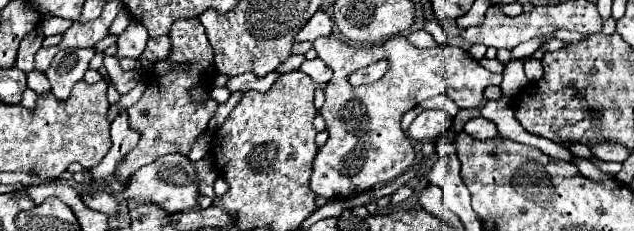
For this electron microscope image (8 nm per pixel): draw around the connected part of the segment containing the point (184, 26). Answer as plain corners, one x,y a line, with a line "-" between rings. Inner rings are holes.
197,17
177,19
171,25
169,39
171,39
171,51
165,61
175,65
175,69
169,69
163,75
157,75
155,69
149,71
145,77
147,89
145,89
143,97
133,107
125,109
129,127
139,131
141,137
139,137
139,143
135,145
135,149
131,153
127,153
125,159
117,165
115,179
119,185
125,185
137,169
153,163
155,159
159,159
165,153
189,155
193,143
207,129
207,123
219,105
215,99
211,99
211,95
207,95
201,103
195,103
195,99
191,99
193,87
199,87
199,85
207,87
213,83
213,77
209,77
211,65
213,65
213,51
211,51
211,45
207,41
201,21
-
181,65
189,65
189,67
181,69

